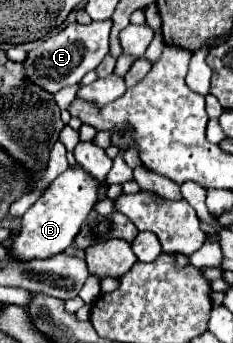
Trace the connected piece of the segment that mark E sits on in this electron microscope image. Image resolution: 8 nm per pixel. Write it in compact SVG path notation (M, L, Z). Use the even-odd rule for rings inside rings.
M73 22L59 34L47 38L39 48L31 50L25 58L25 76L39 88L55 94L57 90L77 84L89 70L95 70L97 64L109 52L109 32L113 22L91 22L87 26Z

